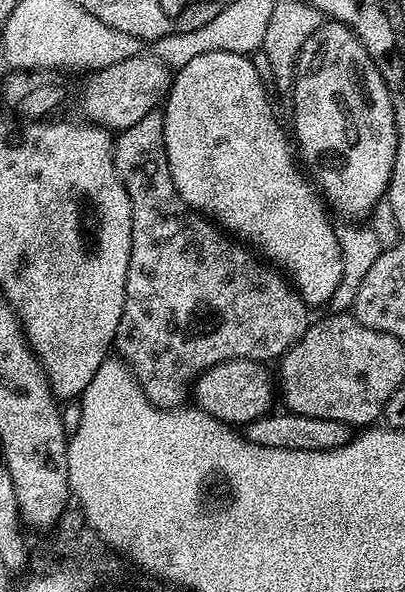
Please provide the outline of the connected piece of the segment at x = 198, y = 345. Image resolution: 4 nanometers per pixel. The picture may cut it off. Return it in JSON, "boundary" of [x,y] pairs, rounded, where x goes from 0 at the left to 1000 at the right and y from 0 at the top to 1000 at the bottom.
{"boundary":[[[402,186],[360,191],[351,204],[294,223],[277,264],[326,348],[326,426],[311,461],[311,508],[281,586],[356,655],[368,677],[385,688],[435,691],[462,667],[467,672],[469,655],[489,635],[528,617],[570,606],[689,608],[760,561],[765,520],[689,456],[644,441],[610,416],[575,407],[494,358],[454,345],[420,299]]]}

